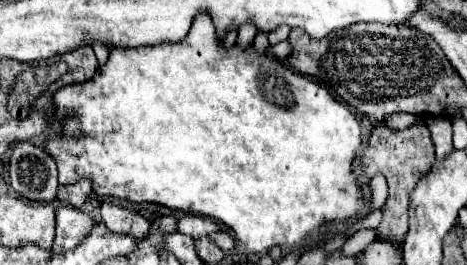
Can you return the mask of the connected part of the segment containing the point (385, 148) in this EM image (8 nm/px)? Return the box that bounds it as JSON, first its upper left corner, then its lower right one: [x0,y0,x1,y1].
[363,124,435,242]

